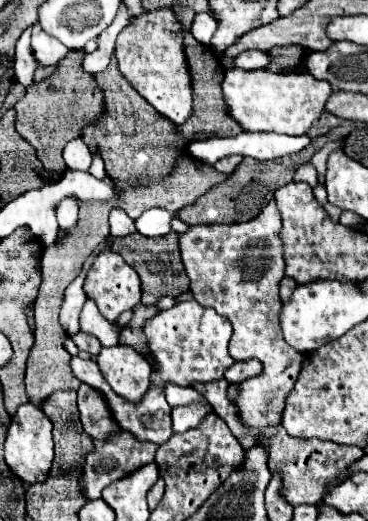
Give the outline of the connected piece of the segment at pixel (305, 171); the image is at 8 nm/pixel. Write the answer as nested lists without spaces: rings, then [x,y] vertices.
[[[301,165],[301,167],[297,169],[297,173],[295,173],[295,181],[305,181],[305,183],[309,183],[311,187],[319,185],[319,181],[317,181],[317,171],[313,169],[313,165]]]

